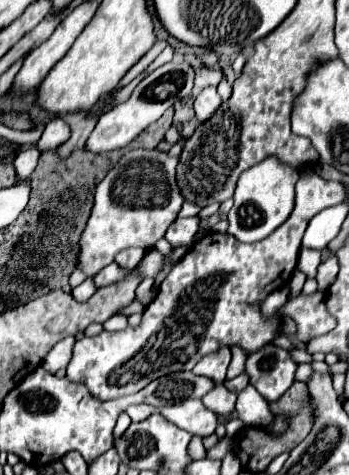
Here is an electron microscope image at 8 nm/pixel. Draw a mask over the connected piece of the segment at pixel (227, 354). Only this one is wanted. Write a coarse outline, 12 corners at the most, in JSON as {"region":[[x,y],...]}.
{"region":[[221,346],[195,364],[193,374],[221,384],[231,350]]}

